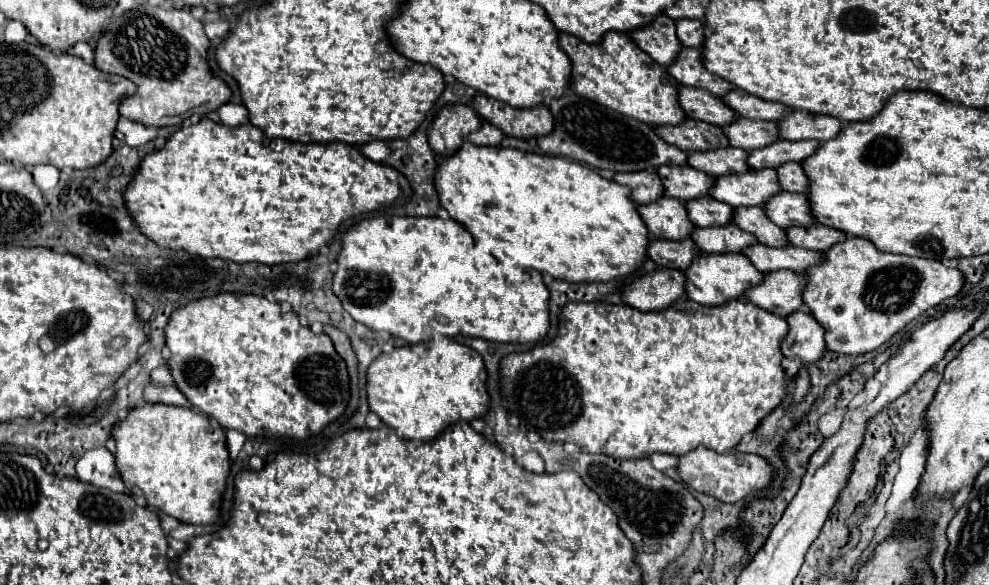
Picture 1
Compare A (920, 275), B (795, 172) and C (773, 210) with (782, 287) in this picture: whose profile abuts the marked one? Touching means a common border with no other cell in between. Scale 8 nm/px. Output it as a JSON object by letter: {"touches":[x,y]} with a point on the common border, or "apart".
{"A":{"touches":[804,290]},"B":"apart","C":"apart"}

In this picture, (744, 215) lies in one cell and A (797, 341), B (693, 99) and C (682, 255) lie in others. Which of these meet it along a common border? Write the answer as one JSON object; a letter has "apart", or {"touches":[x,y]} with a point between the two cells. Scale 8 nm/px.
{"A":"apart","B":"apart","C":"apart"}

